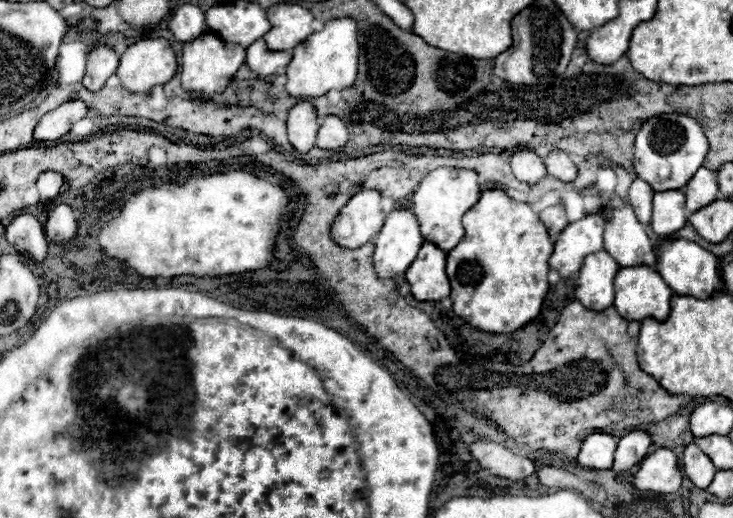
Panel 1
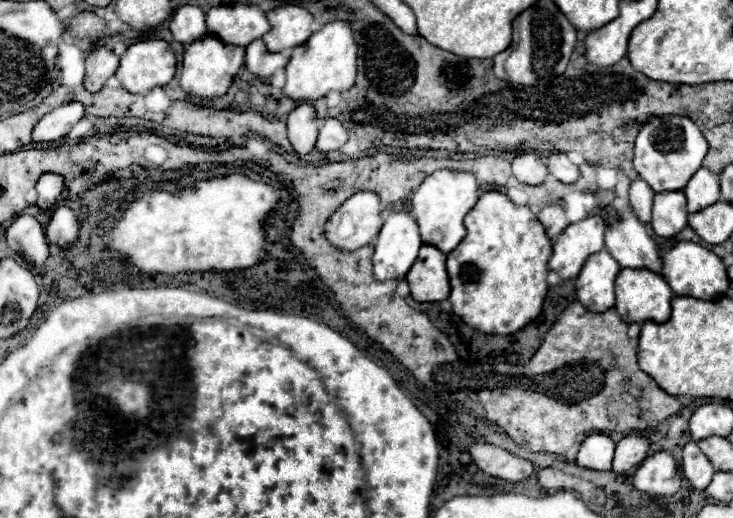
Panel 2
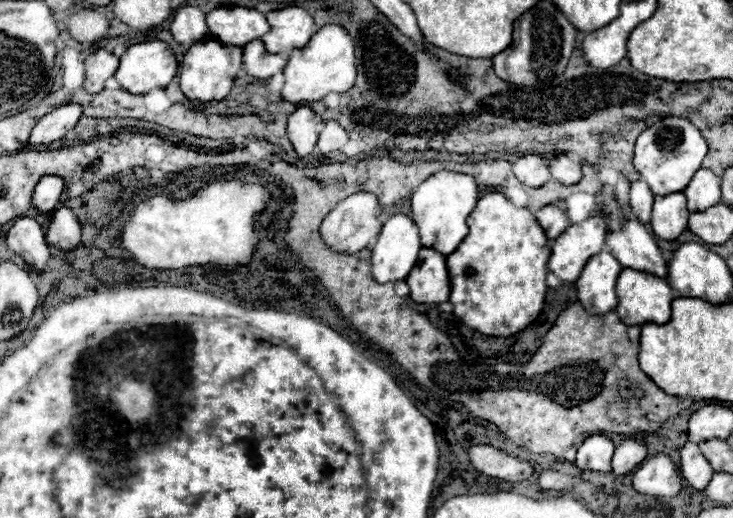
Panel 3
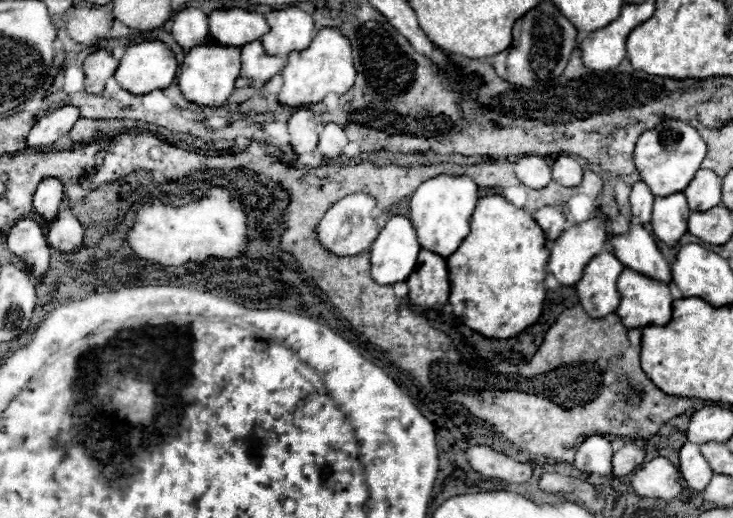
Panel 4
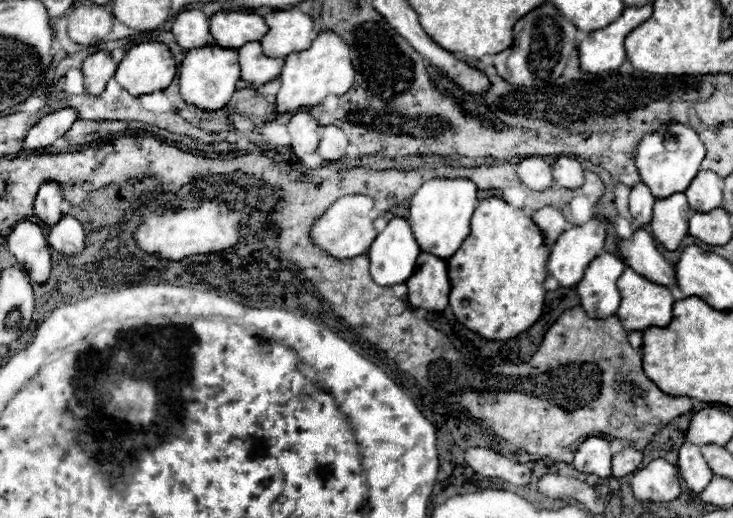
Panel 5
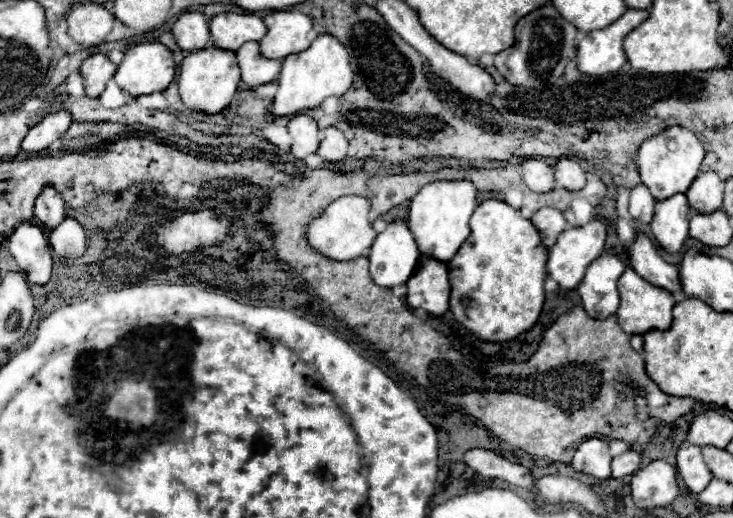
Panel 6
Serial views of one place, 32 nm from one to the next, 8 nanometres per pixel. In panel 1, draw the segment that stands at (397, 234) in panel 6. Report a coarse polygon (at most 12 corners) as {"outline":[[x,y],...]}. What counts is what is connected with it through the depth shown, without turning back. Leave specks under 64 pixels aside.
{"outline":[[392,210],[374,238],[378,278],[404,274],[424,242],[416,216]]}

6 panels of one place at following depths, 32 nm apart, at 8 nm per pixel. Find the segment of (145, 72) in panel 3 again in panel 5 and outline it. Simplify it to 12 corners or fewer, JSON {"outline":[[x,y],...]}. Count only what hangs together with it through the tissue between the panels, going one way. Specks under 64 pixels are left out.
{"outline":[[162,42],[132,46],[114,74],[134,96],[164,90],[176,76]]}

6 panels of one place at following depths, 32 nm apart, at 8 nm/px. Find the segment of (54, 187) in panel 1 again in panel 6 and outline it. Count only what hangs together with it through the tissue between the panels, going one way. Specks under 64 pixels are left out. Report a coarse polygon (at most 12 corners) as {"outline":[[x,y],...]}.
{"outline":[[44,188],[34,204],[34,216],[56,228],[66,220],[66,202]]}

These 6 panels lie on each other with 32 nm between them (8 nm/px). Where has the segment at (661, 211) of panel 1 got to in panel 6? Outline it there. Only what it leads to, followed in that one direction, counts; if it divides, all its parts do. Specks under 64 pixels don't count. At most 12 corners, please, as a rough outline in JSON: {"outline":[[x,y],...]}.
{"outline":[[684,194],[656,202],[654,240],[670,254],[688,234],[692,208]]}

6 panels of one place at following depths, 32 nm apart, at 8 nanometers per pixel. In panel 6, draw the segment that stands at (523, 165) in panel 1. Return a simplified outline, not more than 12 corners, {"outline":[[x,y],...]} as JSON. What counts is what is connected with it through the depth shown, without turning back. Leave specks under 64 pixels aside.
{"outline":[[540,160],[522,164],[522,180],[538,194],[556,188],[554,170]]}

